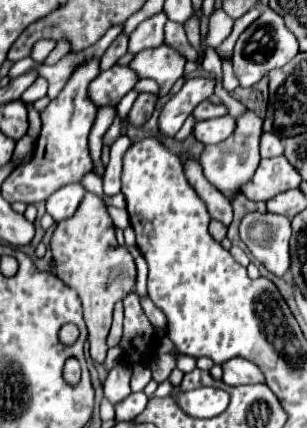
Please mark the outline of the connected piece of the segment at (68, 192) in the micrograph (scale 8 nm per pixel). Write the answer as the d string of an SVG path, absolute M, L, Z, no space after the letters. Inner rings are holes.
M81 184L63 186L55 194L51 194L51 198L47 200L47 214L51 214L55 222L71 218L77 212L85 194L87 190Z

